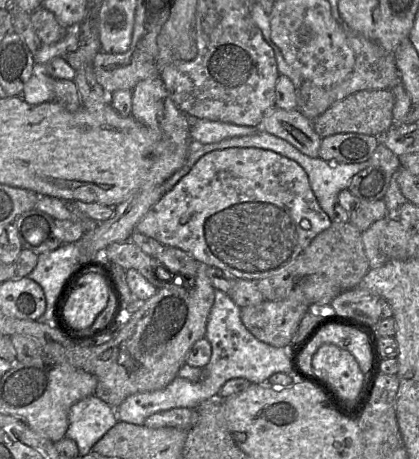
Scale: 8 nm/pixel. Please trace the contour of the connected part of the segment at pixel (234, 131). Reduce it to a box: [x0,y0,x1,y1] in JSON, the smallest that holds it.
[190,119,260,144]

